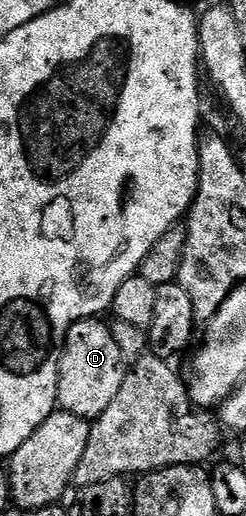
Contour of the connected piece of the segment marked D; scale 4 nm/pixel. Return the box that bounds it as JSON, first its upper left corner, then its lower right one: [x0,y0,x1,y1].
[56,319,126,423]

